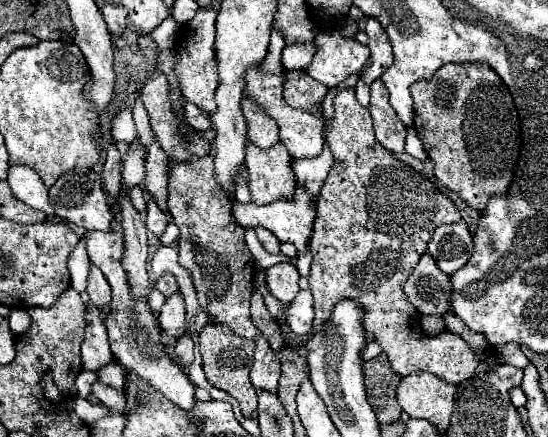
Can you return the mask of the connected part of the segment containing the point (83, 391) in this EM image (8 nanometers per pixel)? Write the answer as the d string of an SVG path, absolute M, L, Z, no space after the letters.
M82 370L76 378L76 388L78 388L78 396L80 398L88 398L90 394L90 386L98 380L96 372L90 372L90 370Z

